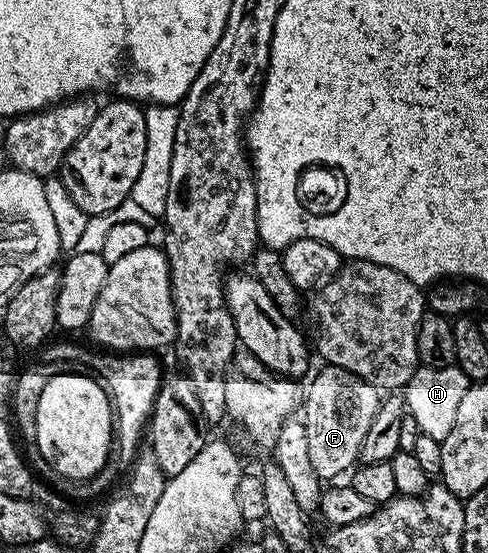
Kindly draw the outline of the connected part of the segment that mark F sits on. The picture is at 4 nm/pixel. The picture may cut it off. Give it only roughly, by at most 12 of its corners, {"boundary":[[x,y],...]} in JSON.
{"boundary":[[326,365],[304,393],[318,478],[355,468],[380,393]]}

